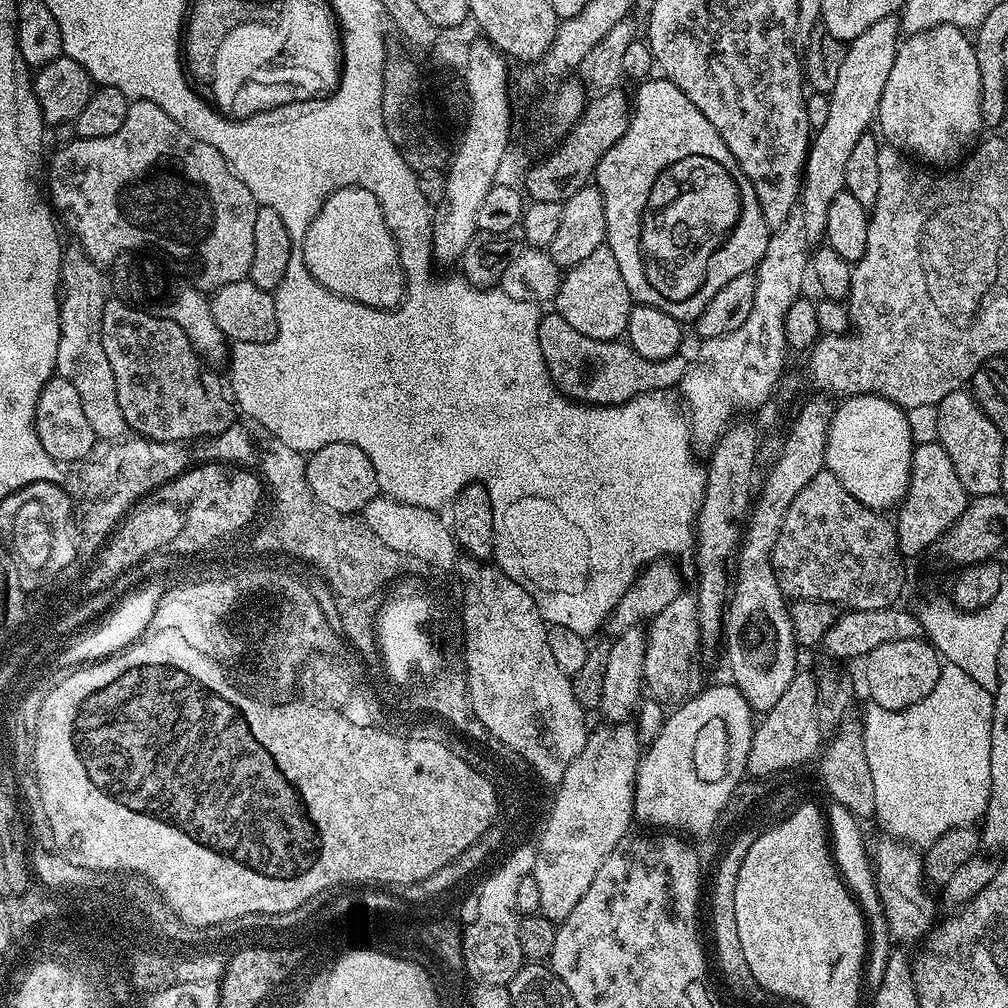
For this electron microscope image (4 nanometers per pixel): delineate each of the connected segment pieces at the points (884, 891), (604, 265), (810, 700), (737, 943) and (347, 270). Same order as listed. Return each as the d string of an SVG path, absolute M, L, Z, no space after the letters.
M884 838L876 850L874 848L874 867L877 892L881 896L881 904L893 941L922 939L932 928L936 904L927 892L929 889L926 887L921 853L913 845L902 840Z
M607 243L563 273L554 307L560 311L564 319L561 321L567 327L586 334L591 340L620 340L627 333L634 301L630 290L626 290L622 270L618 270L614 250L610 250Z
M800 670L790 686L786 686L782 698L778 698L778 702L759 717L750 742L747 775L772 776L775 772L796 768L807 760L815 761L821 748L822 733L816 717L816 676Z
M754 831L747 836L745 832L736 832L733 837L732 845L725 850L716 868L716 881L712 884L712 944L716 947L720 976L728 983L729 990L740 1000L760 1000L765 999L766 993L746 963L746 953L742 951L742 941L738 939L738 922L732 920L732 880L736 880L736 868L740 868L740 856L744 856L744 848L755 842L757 833Z
M337 188L325 198L318 214L308 221L304 239L304 265L318 283L326 286L326 290L371 308L395 309L406 295L406 273L400 261L395 235L388 229L378 198L365 188Z

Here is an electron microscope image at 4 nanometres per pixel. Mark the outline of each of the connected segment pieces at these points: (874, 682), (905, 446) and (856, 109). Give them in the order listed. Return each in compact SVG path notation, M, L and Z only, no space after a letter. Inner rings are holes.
M924 638L906 642L886 642L886 646L878 646L878 650L874 650L863 661L868 692L872 695L871 703L897 712L922 702L938 682L941 663L940 653Z
M849 396L837 407L830 422L824 462L827 471L832 472L834 478L838 478L838 482L842 482L842 486L846 486L846 490L858 498L858 502L868 508L892 510L904 499L908 489L913 447L905 409L881 396Z
M889 14L870 30L858 34L847 45L842 67L838 74L838 82L834 82L834 90L827 93L830 110L827 121L822 129L818 129L811 137L808 146L808 158L804 163L804 182L801 197L798 201L798 219L804 235L809 241L821 239L826 230L826 210L830 210L830 202L839 192L845 191L846 161L850 153L862 138L873 127L877 119L882 90L886 90L886 78L890 78L890 70L894 66L896 50L902 43L900 21L895 15Z

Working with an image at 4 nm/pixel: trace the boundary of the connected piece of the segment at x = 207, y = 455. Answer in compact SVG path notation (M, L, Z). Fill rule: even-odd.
M233 422L226 430L222 430L217 436L206 436L195 443L192 442L162 442L151 440L145 436L135 434L125 435L119 440L97 440L96 444L86 454L86 458L75 465L76 473L72 476L72 485L67 485L66 491L72 497L72 511L74 513L74 524L78 529L78 539L74 549L74 555L88 566L95 561L98 549L109 536L112 535L117 524L132 511L133 507L139 505L144 497L151 495L153 491L178 478L182 473L200 462L211 462L213 464L227 464L229 466L252 466L257 463L257 445L254 436L240 425Z

